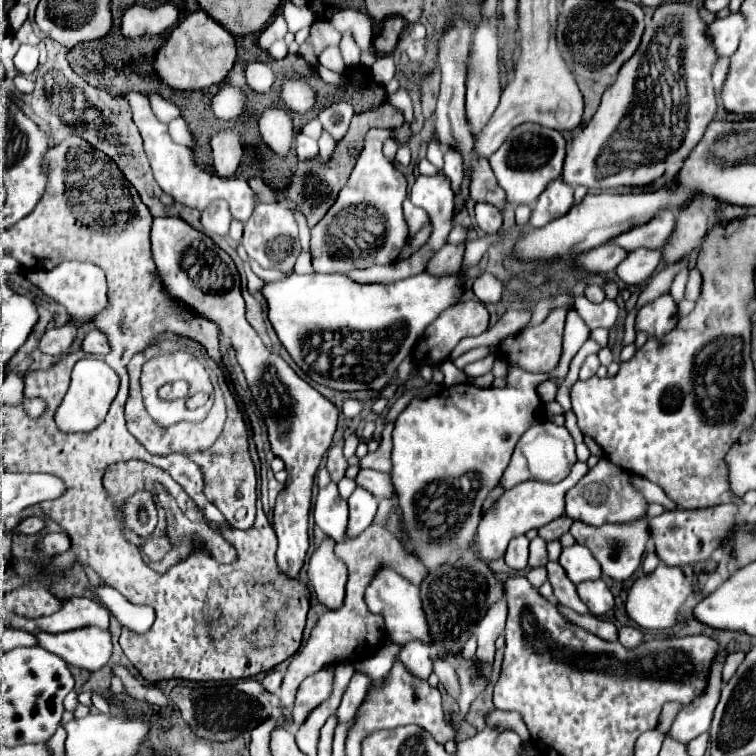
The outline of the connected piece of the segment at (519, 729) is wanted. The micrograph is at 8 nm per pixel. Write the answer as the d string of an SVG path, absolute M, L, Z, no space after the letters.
M492 710L486 714L486 726L504 732L504 730L512 730L516 732L520 738L530 738L526 724L522 724L522 716L518 712L502 712L502 710Z

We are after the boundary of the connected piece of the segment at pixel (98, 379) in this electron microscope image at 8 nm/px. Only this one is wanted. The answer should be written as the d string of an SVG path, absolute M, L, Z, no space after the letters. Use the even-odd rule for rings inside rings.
M96 358L80 360L74 366L70 390L54 414L56 426L62 432L90 432L90 430L94 430L107 415L112 400L118 392L118 384L120 384L118 374L106 362L96 360ZM92 388L95 391L92 391ZM64 404L66 404L66 408L64 408Z

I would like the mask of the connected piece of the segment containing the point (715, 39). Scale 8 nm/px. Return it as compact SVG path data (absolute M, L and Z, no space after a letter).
M740 12L726 18L718 18L706 28L706 36L714 44L718 56L732 56L738 48L740 36L744 32L744 16Z

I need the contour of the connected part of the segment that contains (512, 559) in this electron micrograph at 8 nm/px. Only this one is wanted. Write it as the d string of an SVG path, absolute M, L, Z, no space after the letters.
M518 536L508 544L504 560L514 570L524 570L528 566L528 538Z

